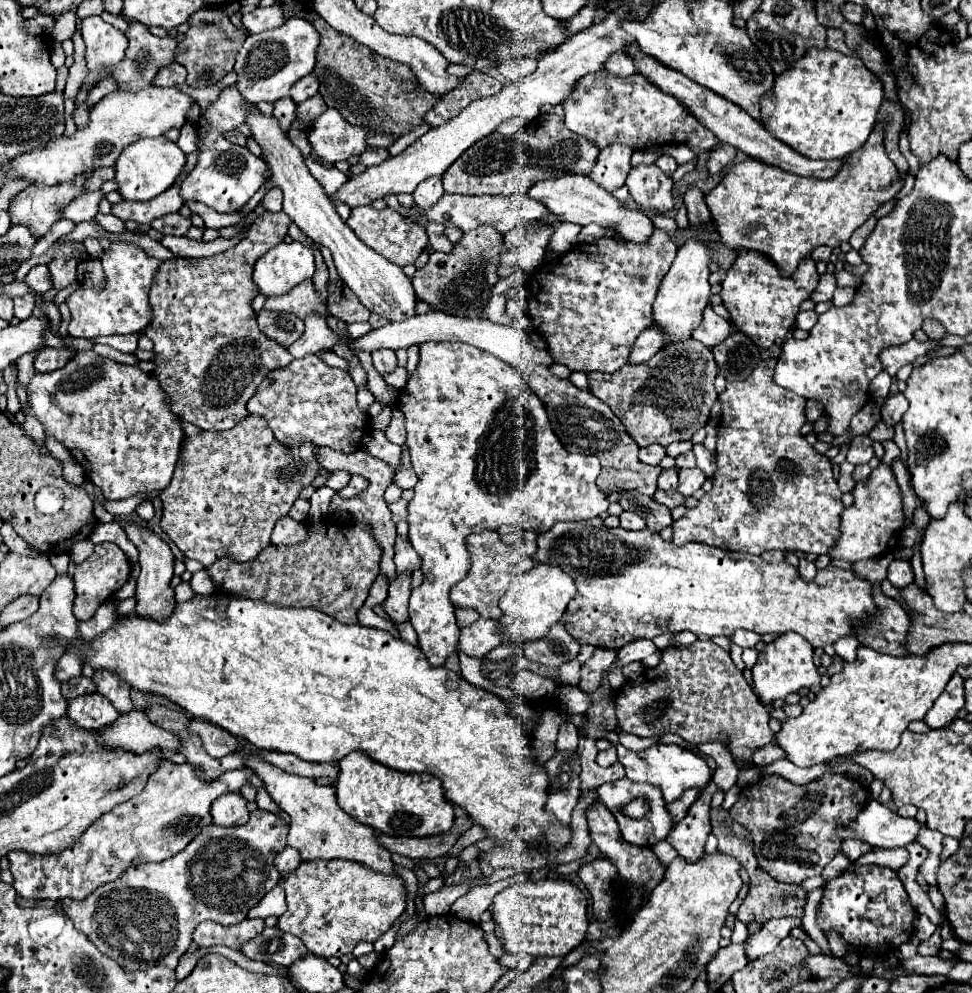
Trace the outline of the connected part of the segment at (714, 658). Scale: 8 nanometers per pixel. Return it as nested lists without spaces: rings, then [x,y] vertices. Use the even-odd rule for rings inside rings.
[[[695,640],[691,646],[683,646],[683,648],[671,648],[671,646],[669,646],[669,648],[663,650],[661,654],[663,654],[663,656],[661,656],[661,664],[659,664],[657,668],[647,668],[639,678],[625,682],[625,684],[617,690],[617,728],[619,728],[621,732],[629,732],[629,734],[635,734],[635,736],[659,736],[659,734],[671,732],[671,734],[681,736],[681,738],[687,740],[689,744],[705,744],[705,742],[719,740],[719,742],[723,742],[725,748],[733,754],[735,764],[737,764],[739,768],[741,768],[743,762],[751,762],[751,756],[753,756],[753,752],[755,752],[757,748],[761,748],[761,746],[773,742],[775,734],[771,732],[771,728],[769,728],[769,724],[767,724],[767,722],[769,722],[769,712],[767,712],[767,708],[761,706],[761,702],[757,700],[757,696],[751,692],[747,680],[745,680],[743,674],[735,668],[731,656],[729,656],[723,648],[719,648],[719,646],[713,644],[711,640]]]

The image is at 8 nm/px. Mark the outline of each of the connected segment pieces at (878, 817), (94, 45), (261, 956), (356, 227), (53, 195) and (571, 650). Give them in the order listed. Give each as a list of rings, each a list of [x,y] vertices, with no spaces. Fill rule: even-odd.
[[[871,800],[867,806],[863,806],[857,818],[839,828],[839,840],[845,842],[857,838],[871,846],[897,848],[905,846],[907,842],[915,842],[915,836],[923,826],[925,824],[919,824],[915,818],[901,818],[879,800]]]
[[[89,16],[81,22],[81,34],[87,46],[87,68],[99,70],[105,68],[105,76],[109,68],[125,58],[127,38],[121,30],[103,22],[101,16]]]
[[[265,928],[259,936],[247,940],[241,946],[241,952],[251,960],[289,968],[297,958],[301,958],[309,950],[297,936],[287,934],[279,928]]]
[[[373,206],[353,208],[347,220],[347,226],[351,226],[351,230],[359,238],[363,238],[363,242],[367,242],[367,246],[371,246],[373,250],[377,250],[379,254],[383,254],[385,258],[389,258],[393,264],[399,264],[399,266],[413,264],[427,246],[425,228],[415,222],[409,222],[405,216],[401,216],[391,208],[385,208],[385,210],[375,210]]]
[[[91,170],[87,174],[79,174],[75,182],[63,182],[59,186],[29,186],[13,198],[9,206],[11,222],[27,226],[35,238],[43,238],[59,220],[63,206],[83,194],[89,176]]]
[[[559,622],[551,628],[549,636],[545,640],[539,640],[539,642],[531,642],[523,648],[527,660],[531,662],[539,662],[539,664],[545,664],[545,666],[561,666],[563,662],[569,662],[573,660],[577,654],[579,654],[579,642],[575,642],[565,626]]]

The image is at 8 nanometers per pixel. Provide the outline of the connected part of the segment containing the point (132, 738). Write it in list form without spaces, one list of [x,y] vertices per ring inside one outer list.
[[[143,712],[119,716],[113,724],[105,726],[99,734],[99,742],[107,748],[123,748],[135,754],[143,754],[153,748],[161,748],[165,754],[179,750],[179,738],[159,726],[155,726]]]

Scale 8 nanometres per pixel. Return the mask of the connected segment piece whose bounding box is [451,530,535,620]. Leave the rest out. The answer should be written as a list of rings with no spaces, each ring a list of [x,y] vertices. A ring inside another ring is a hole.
[[[481,532],[481,534],[471,534],[467,538],[467,548],[471,554],[471,570],[467,576],[451,590],[451,602],[453,606],[469,606],[477,608],[483,618],[499,620],[501,610],[499,610],[499,598],[507,592],[507,586],[511,584],[511,578],[517,574],[523,574],[525,570],[531,570],[535,564],[531,562],[531,556],[519,552],[511,544],[505,544],[499,540],[497,532]]]

